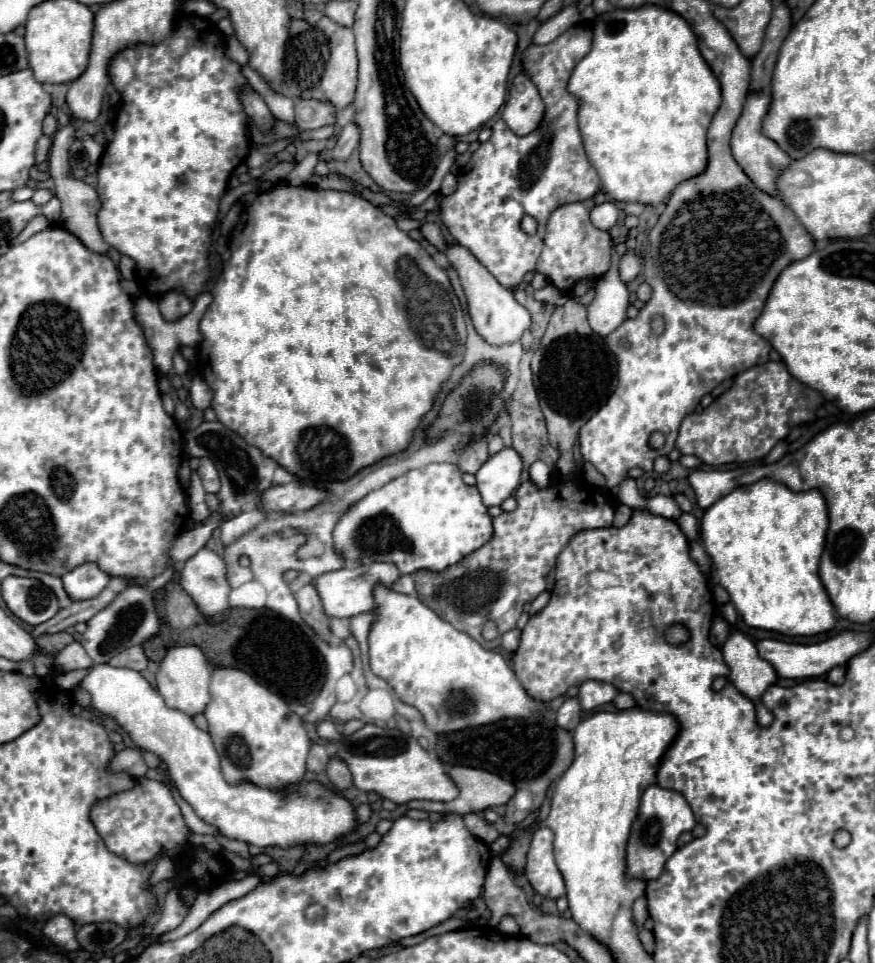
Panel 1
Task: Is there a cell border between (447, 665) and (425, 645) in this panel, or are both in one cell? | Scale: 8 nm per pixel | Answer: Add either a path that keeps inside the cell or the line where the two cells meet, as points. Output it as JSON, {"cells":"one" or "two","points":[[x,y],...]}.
{"cells":"one","points":[[438,655]]}

